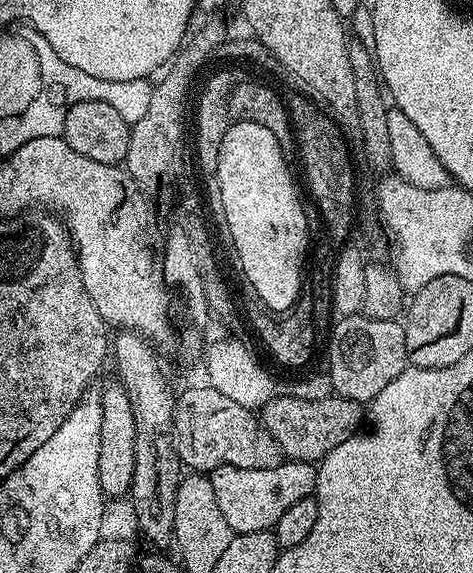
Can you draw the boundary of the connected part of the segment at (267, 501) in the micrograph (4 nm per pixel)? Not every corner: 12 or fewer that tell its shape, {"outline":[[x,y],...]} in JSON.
{"outline":[[218,466],[214,495],[235,534],[271,530],[315,493],[318,469]]}

